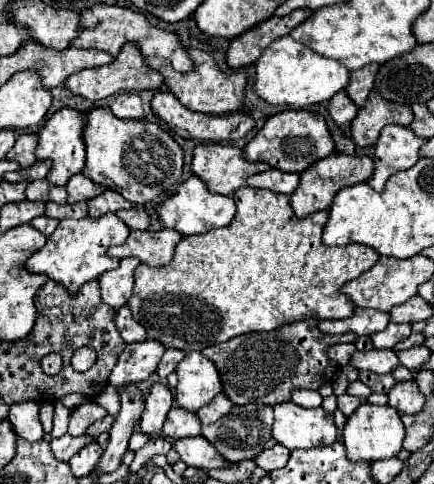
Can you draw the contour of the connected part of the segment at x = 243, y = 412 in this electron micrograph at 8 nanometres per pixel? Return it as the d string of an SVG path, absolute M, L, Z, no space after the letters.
M244 404L244 406L232 406L228 416L222 416L216 424L210 424L208 428L202 426L202 436L208 438L222 456L228 456L230 462L240 460L252 460L264 446L272 440L272 424L274 424L274 410L272 406L262 404Z

